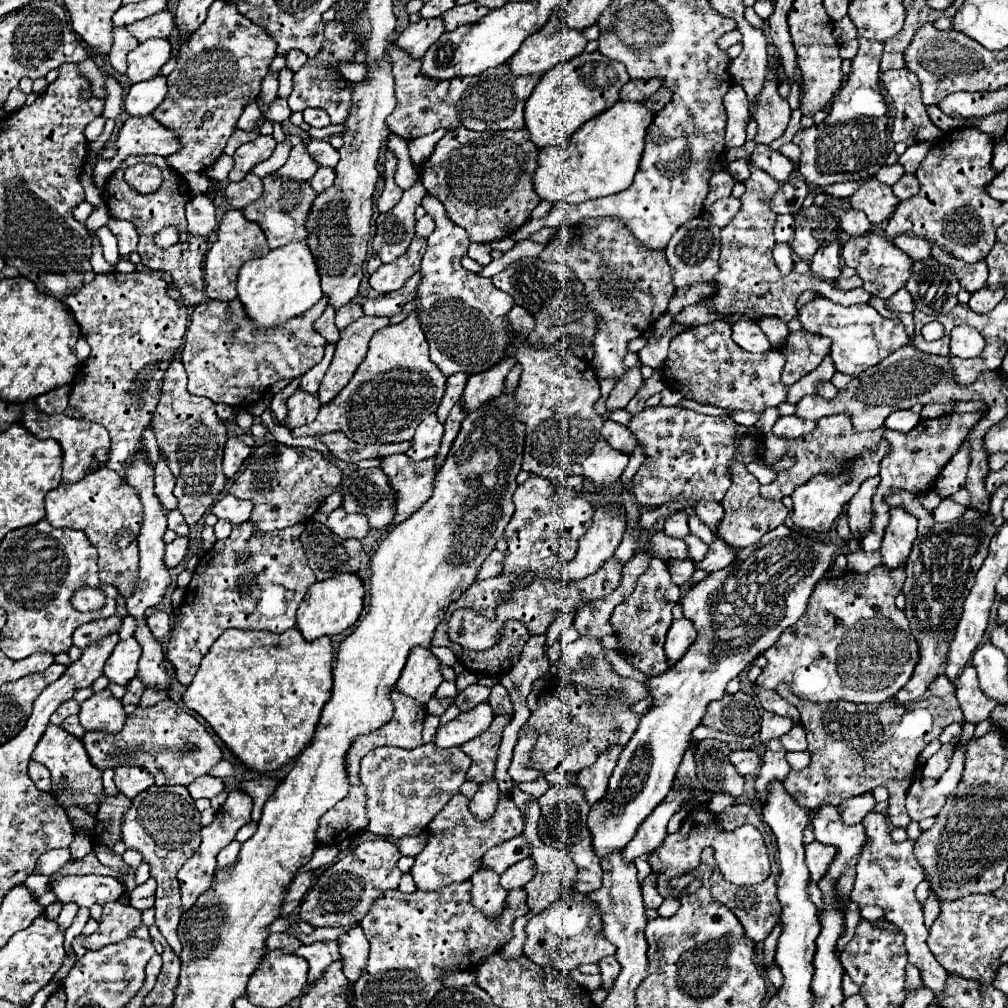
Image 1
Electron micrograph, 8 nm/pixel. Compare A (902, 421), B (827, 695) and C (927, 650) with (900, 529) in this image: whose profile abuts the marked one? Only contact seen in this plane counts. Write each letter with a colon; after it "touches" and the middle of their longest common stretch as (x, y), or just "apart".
A: apart
B: touches (890, 569)
C: touches (916, 528)

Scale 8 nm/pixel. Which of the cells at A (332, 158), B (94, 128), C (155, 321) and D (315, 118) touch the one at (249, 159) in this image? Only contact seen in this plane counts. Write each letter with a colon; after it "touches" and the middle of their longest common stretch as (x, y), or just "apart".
A: apart
B: apart
C: apart
D: apart

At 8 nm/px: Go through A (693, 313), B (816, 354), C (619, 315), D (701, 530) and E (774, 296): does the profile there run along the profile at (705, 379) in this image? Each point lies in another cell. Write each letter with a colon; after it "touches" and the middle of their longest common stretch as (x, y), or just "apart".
A: touches (704, 323)
B: touches (782, 370)
C: apart
D: apart
E: touches (725, 321)

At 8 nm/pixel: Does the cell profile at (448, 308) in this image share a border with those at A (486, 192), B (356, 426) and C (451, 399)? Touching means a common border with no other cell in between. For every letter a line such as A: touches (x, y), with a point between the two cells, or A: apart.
A: touches (447, 216)
B: touches (428, 345)
C: touches (458, 372)

